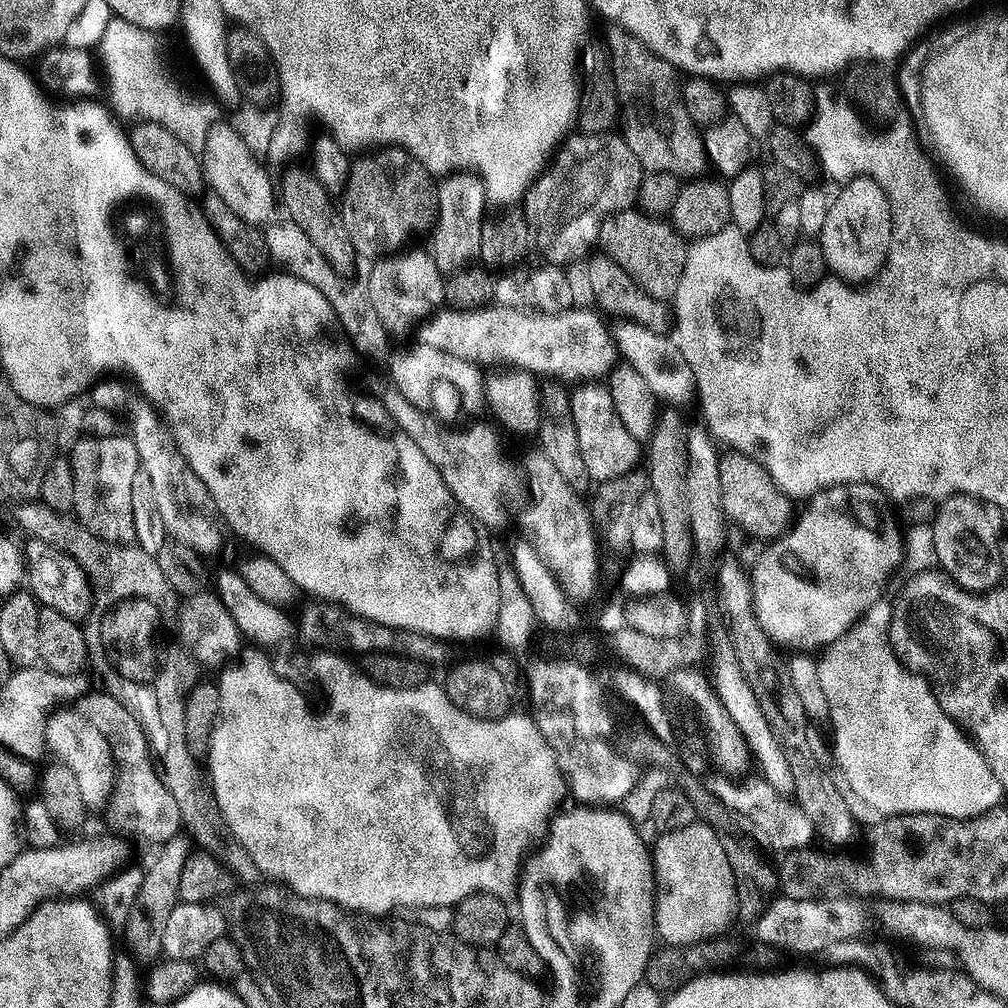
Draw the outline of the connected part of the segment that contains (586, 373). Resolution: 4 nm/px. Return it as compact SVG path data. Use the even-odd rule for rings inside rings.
M498 303L470 310L445 307L419 325L418 340L477 366L511 366L531 372L537 378L561 382L596 382L616 367L618 353L609 327L593 312L579 306L554 314L523 312Z

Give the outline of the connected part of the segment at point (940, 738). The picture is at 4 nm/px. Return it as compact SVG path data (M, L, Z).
M881 602L875 604L872 609L865 614L852 627L852 629L842 638L838 638L833 644L828 645L819 653L816 665L818 666L818 679L822 682L822 690L826 693L826 702L828 703L827 719L832 720L832 738L830 734L830 752L834 757L834 764L840 767L840 772L844 775L843 783L848 783L847 791L853 797L857 796L862 803L868 808L873 808L876 812L881 812L884 816L900 816L896 818L916 818L923 814L928 818L943 818L946 821L967 821L973 820L976 816L990 811L1001 803L1000 800L1006 796L1006 789L1000 785L998 778L994 778L994 770L990 770L990 766L986 762L986 758L980 753L980 749L970 739L967 732L956 724L946 714L946 710L942 710L942 706L938 706L938 698L932 693L932 688L928 685L927 680L918 672L911 672L905 668L904 663L896 657L896 651L892 648L890 639L890 629L892 626L893 609L886 606L887 603Z

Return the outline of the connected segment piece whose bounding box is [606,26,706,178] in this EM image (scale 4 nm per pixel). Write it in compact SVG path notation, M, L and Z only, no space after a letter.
M609 27L606 55L616 87L618 124L624 141L634 150L634 158L645 173L669 172L681 178L696 178L706 168L702 132L684 109L677 69L658 58L638 38L626 30Z

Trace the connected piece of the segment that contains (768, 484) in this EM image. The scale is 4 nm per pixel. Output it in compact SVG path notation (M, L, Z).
M725 451L720 457L718 479L722 481L722 506L725 517L732 520L745 533L745 537L771 542L784 535L794 520L793 501L770 478L758 462L746 454Z

